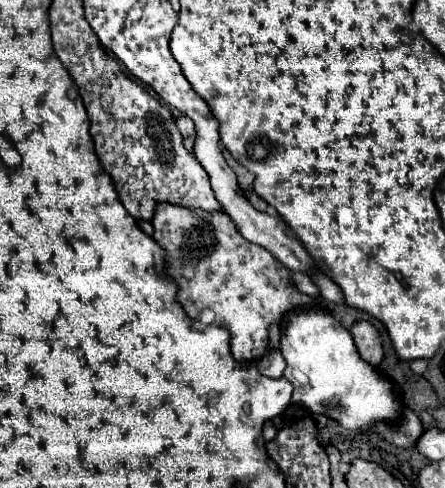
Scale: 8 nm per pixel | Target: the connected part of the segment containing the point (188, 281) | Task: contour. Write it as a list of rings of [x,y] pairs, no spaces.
[[[163,202],[163,206],[155,206],[155,218],[153,224],[153,240],[165,250],[165,272],[179,284],[177,302],[185,310],[185,314],[193,320],[195,328],[203,328],[199,324],[199,314],[205,308],[211,308],[215,312],[215,324],[229,330],[231,334],[231,354],[237,362],[257,360],[261,358],[269,346],[267,346],[267,328],[271,322],[279,322],[285,312],[307,306],[313,300],[299,292],[293,282],[289,270],[275,262],[275,256],[271,256],[263,246],[255,246],[253,242],[247,242],[227,214],[223,212],[205,212],[205,210],[187,210],[187,206],[171,206],[169,202]]]

